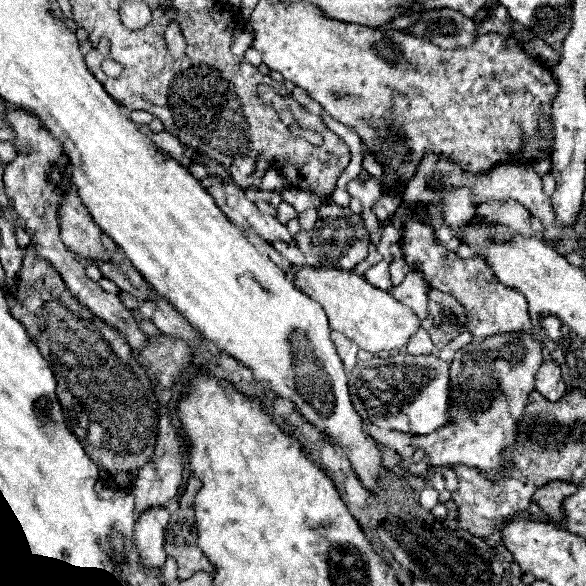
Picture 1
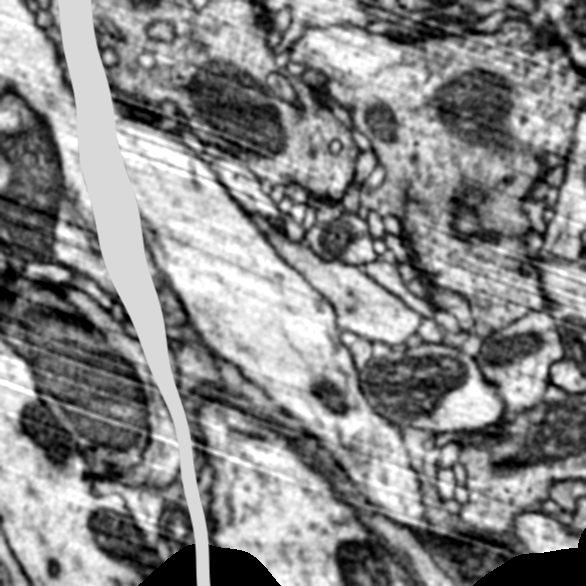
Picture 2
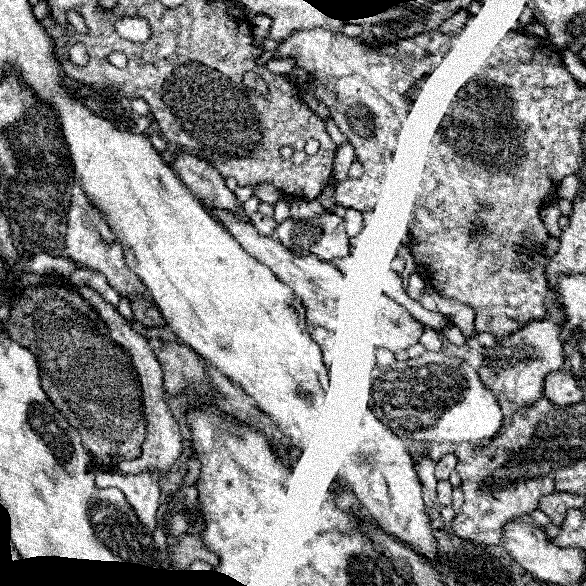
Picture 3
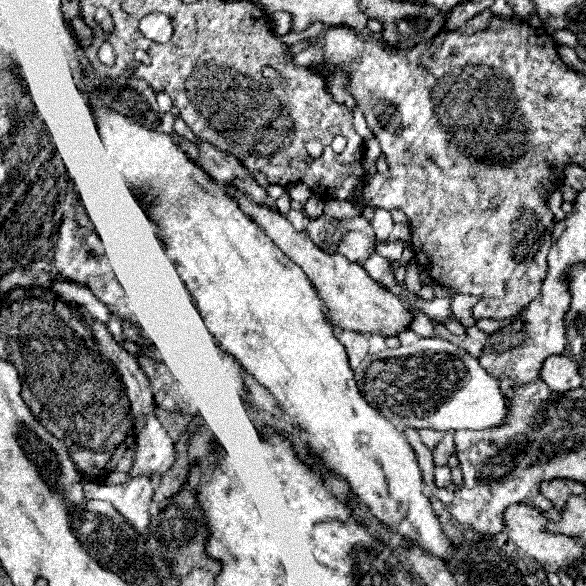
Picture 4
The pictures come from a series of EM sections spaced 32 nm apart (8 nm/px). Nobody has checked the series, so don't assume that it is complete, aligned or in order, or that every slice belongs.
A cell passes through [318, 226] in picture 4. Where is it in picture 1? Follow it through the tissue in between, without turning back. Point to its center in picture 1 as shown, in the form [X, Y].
[338, 240]

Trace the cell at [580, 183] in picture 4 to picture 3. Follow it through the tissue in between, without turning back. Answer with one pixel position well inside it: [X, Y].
[568, 189]

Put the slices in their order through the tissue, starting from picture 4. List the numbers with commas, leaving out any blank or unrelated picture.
4, 3, 2, 1

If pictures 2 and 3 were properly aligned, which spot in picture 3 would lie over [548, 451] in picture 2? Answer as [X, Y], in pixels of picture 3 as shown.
[540, 463]

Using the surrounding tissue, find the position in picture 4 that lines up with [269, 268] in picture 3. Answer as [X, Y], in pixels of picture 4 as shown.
[302, 268]

